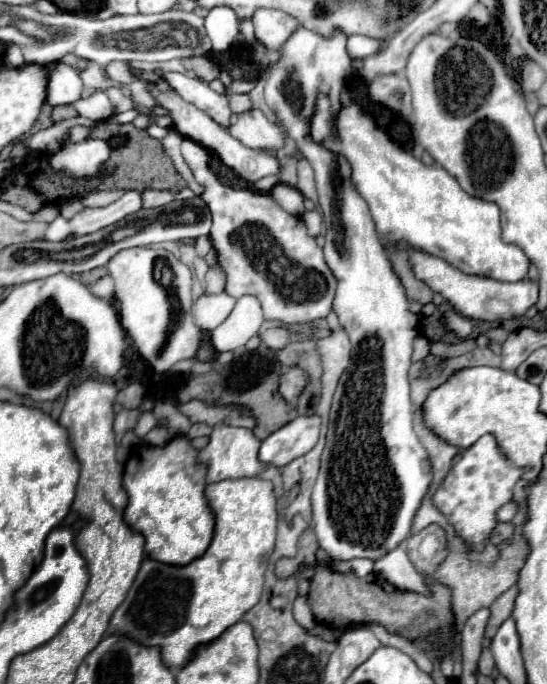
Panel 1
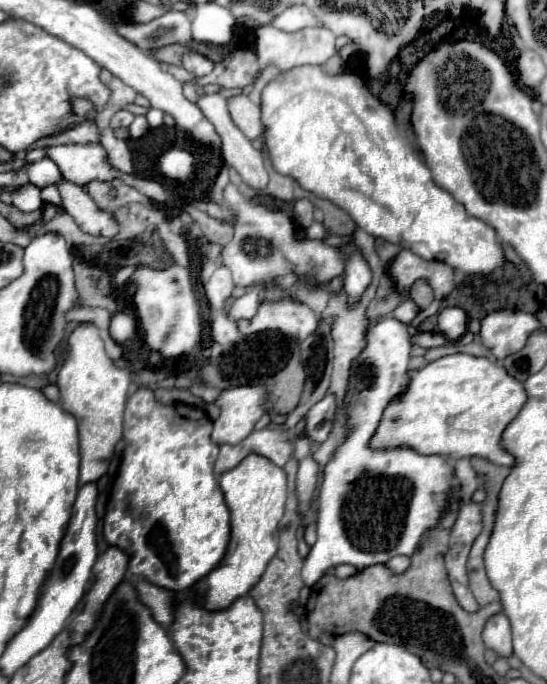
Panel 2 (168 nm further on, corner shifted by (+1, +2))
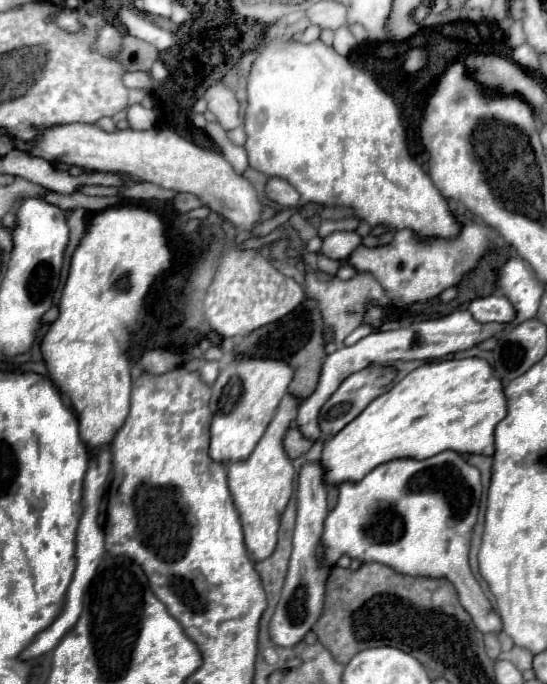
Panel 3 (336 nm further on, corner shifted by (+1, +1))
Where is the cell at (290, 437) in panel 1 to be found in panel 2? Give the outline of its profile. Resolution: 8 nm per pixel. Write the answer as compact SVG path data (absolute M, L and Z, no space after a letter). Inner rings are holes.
M326 393L322 401L318 401L308 413L306 413L306 435L316 441L322 443L328 439L332 425L334 425L334 417L336 417L336 397L332 393Z

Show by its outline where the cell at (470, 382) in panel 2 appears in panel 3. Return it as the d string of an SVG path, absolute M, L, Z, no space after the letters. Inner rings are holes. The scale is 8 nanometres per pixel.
M462 358L462 360L442 360L426 362L406 374L392 390L372 400L366 410L354 418L346 428L336 436L324 442L322 466L326 468L326 480L340 482L358 482L378 464L396 460L396 458L430 458L444 450L454 450L458 454L484 454L494 456L494 428L506 416L506 394L500 378L492 374L492 368L482 358Z

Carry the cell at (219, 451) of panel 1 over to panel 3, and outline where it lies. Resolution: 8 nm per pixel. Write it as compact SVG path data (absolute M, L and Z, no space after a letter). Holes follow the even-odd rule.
M290 428L286 432L286 436L284 436L284 450L286 450L286 454L288 454L290 460L294 460L298 456L304 456L310 450L310 446L312 444L308 440L304 440L302 434L300 434L300 430L296 430L296 428Z

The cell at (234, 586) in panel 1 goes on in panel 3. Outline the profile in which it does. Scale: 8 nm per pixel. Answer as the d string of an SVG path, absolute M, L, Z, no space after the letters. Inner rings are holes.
M286 394L278 406L276 416L272 418L264 436L256 444L254 452L246 460L240 460L240 462L234 462L228 466L230 494L234 500L234 506L240 514L246 550L250 552L254 562L262 562L272 556L272 552L276 548L276 540L278 540L280 516L294 490L294 468L282 448L282 438L288 430L288 422L296 418L296 404L298 404L298 400L290 394Z

